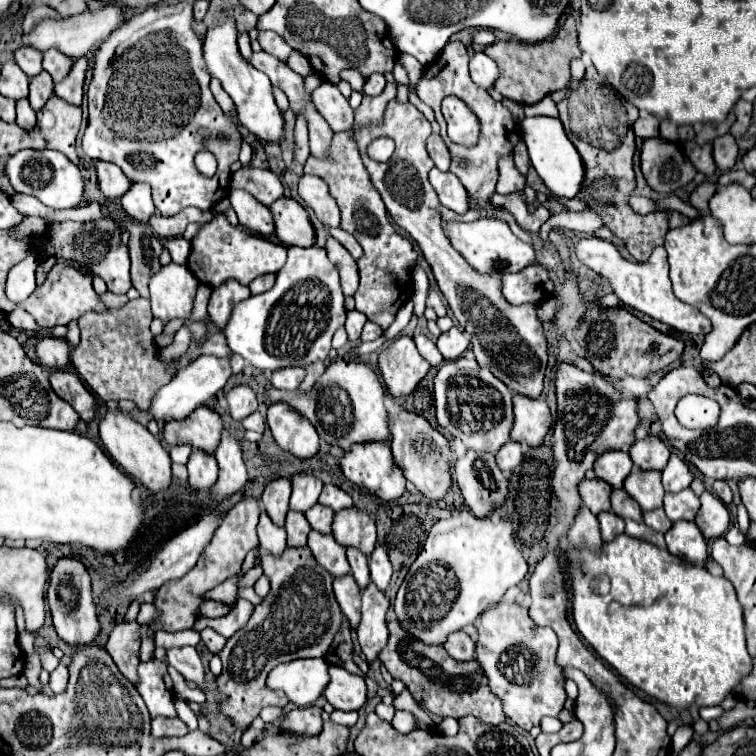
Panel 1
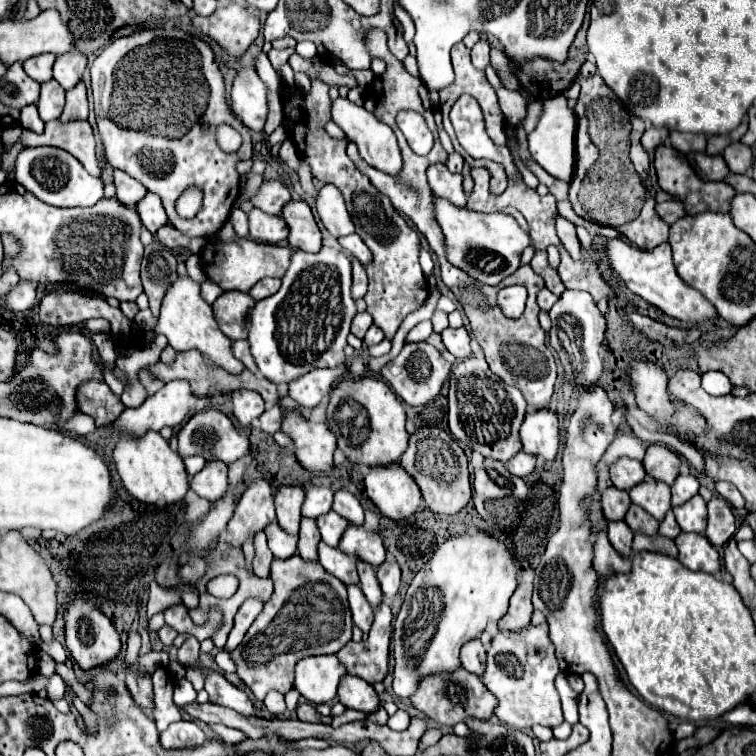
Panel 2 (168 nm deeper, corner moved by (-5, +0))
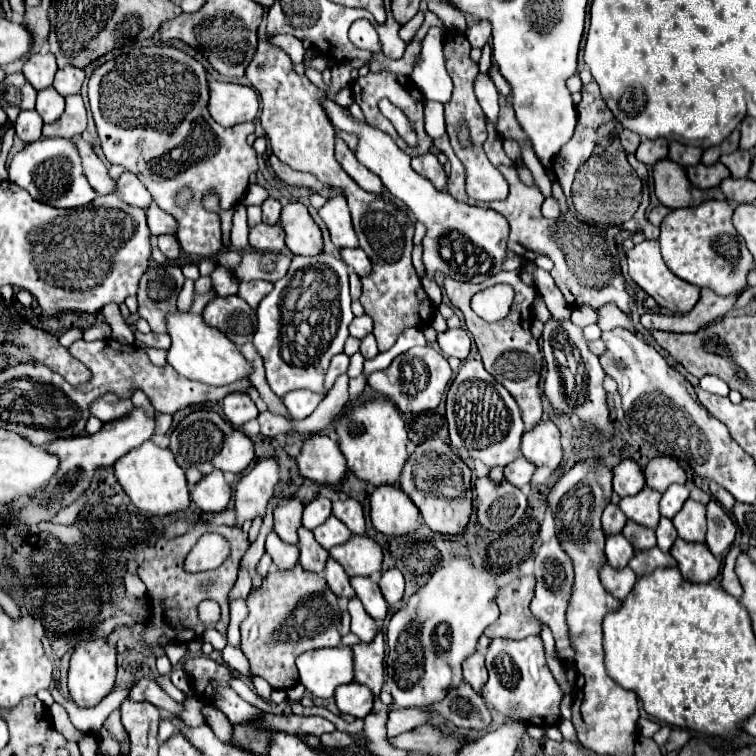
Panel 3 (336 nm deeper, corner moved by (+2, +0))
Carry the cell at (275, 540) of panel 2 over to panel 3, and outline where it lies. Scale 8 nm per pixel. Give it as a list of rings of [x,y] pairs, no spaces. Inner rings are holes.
[[[271,532],[267,536],[267,544],[265,544],[267,552],[271,554],[273,562],[277,568],[281,570],[289,570],[297,564],[299,560],[299,548],[293,546],[293,544],[285,544],[283,540],[279,540],[279,536],[275,532]]]

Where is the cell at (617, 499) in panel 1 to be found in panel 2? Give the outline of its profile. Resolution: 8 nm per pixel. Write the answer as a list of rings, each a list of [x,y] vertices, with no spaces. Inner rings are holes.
[[[632,504],[632,506],[628,508],[624,522],[626,522],[632,530],[642,530],[642,532],[646,532],[648,536],[652,536],[652,534],[658,532],[658,522],[656,522],[646,510],[642,510],[642,508],[636,506],[636,504]]]

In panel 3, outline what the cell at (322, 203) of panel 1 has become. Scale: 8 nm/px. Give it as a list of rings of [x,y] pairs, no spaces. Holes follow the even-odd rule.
[[[341,194],[331,196],[327,204],[319,210],[319,216],[327,224],[331,240],[337,248],[359,248],[359,240],[351,224],[347,200]]]

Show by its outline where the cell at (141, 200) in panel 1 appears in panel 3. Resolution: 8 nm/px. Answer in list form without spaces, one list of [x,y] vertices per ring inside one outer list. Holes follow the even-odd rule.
[[[155,202],[151,204],[151,208],[147,208],[147,224],[155,236],[177,232],[177,220],[171,214],[163,212]]]

